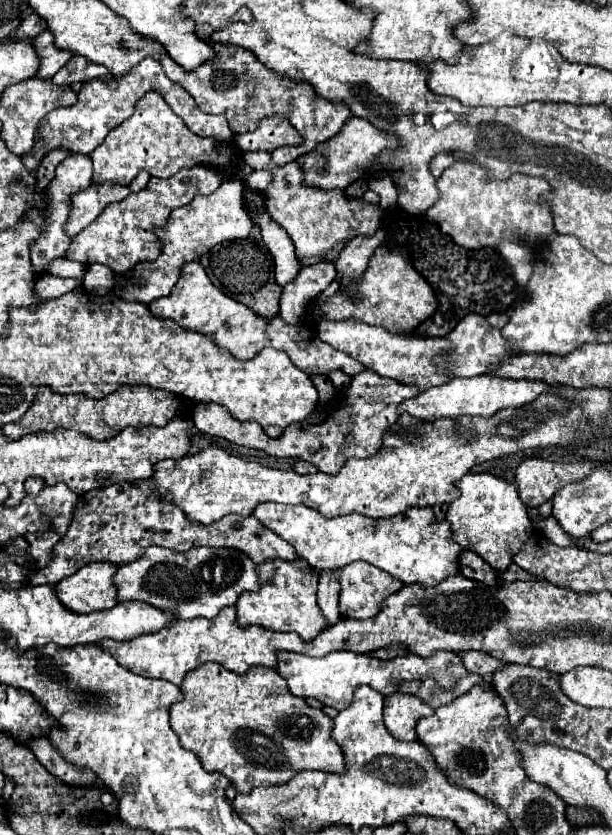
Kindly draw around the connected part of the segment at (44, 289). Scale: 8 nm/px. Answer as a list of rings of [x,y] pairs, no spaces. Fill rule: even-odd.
[[[40,274],[40,278],[36,280],[36,286],[34,286],[34,294],[40,300],[50,300],[50,298],[62,296],[66,292],[72,292],[76,286],[78,286],[78,282],[72,278],[56,278],[52,274]]]

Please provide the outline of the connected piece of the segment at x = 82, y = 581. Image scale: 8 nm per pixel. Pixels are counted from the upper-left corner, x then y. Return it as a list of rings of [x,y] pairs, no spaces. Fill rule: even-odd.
[[[108,562],[84,566],[54,586],[58,600],[76,614],[112,608],[116,604],[116,590],[112,590],[112,574],[116,568]]]

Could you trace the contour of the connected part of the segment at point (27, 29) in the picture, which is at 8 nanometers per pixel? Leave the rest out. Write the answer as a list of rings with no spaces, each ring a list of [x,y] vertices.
[[[30,14],[30,16],[26,16],[24,20],[22,20],[22,24],[16,28],[16,32],[10,36],[12,40],[26,40],[26,38],[34,38],[36,34],[40,34],[42,30],[44,30],[46,26],[44,26],[44,20],[40,18],[40,16],[36,16],[36,14]]]

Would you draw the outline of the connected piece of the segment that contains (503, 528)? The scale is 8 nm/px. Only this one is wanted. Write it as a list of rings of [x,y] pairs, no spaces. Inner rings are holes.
[[[466,474],[456,482],[460,498],[448,506],[446,520],[452,528],[452,538],[466,550],[476,552],[494,570],[504,572],[512,564],[514,554],[532,534],[528,508],[520,502],[516,484],[510,484],[492,474]]]

